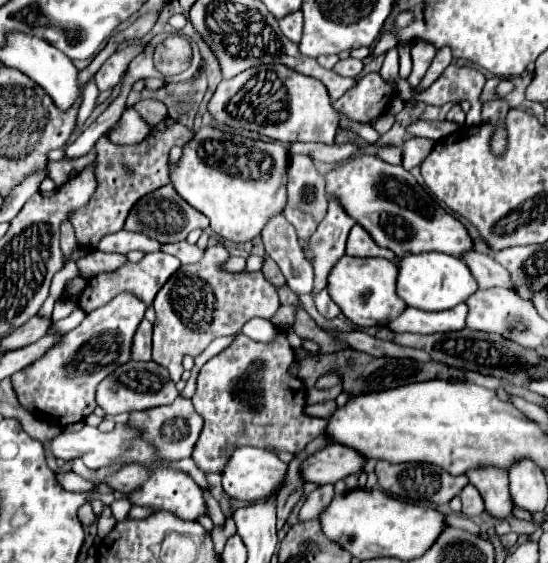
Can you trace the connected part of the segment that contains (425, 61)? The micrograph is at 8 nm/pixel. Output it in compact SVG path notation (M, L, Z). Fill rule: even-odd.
M416 41L416 45L412 45L412 73L408 77L408 83L412 87L418 87L418 83L422 81L426 69L430 67L432 59L436 55L436 49L432 49L432 45L420 45L420 41Z

